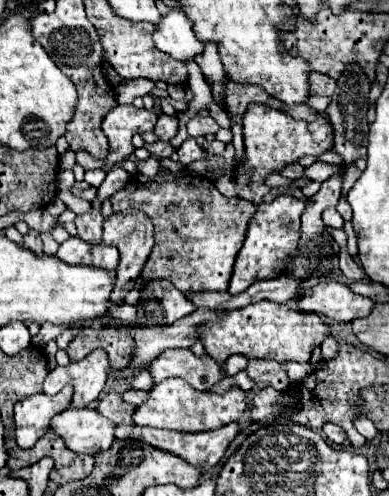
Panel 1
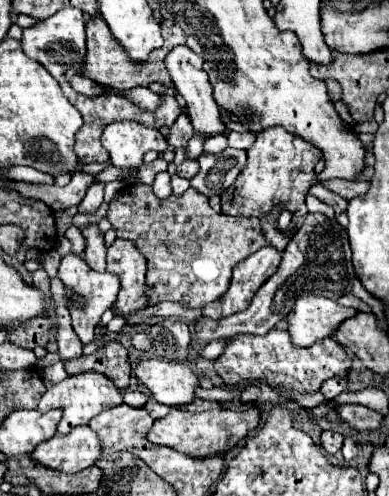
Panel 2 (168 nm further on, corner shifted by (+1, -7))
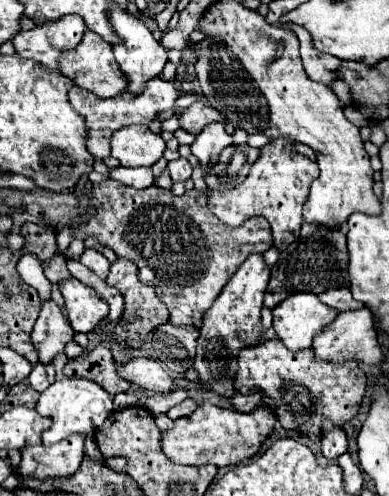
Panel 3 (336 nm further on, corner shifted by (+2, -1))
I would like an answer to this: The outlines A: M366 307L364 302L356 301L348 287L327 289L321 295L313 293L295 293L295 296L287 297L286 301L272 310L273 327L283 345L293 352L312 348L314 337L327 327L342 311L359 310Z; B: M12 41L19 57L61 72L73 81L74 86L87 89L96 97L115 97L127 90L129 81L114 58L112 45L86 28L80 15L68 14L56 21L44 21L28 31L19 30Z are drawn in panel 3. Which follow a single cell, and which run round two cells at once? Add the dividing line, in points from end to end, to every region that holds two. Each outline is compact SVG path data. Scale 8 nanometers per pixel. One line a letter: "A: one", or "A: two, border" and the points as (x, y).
A: two, border (318, 296), (322, 302), (340, 311)
B: two, border (86, 28), (80, 41), (58, 58), (58, 68), (60, 71)

